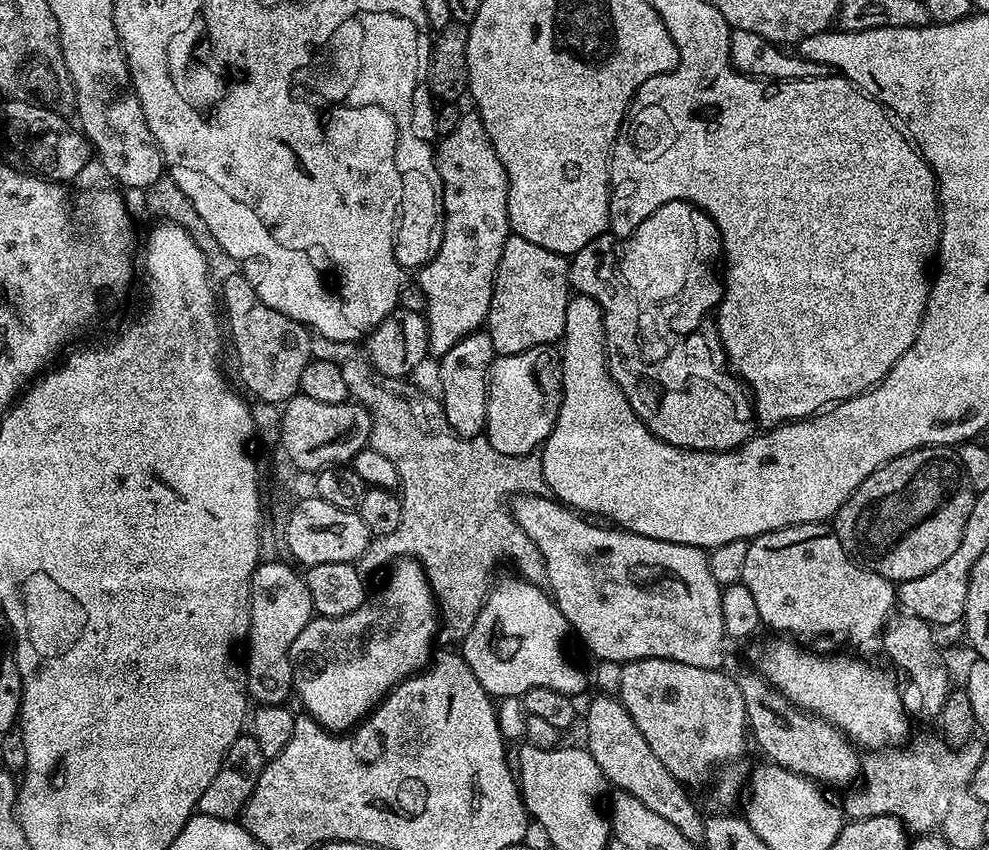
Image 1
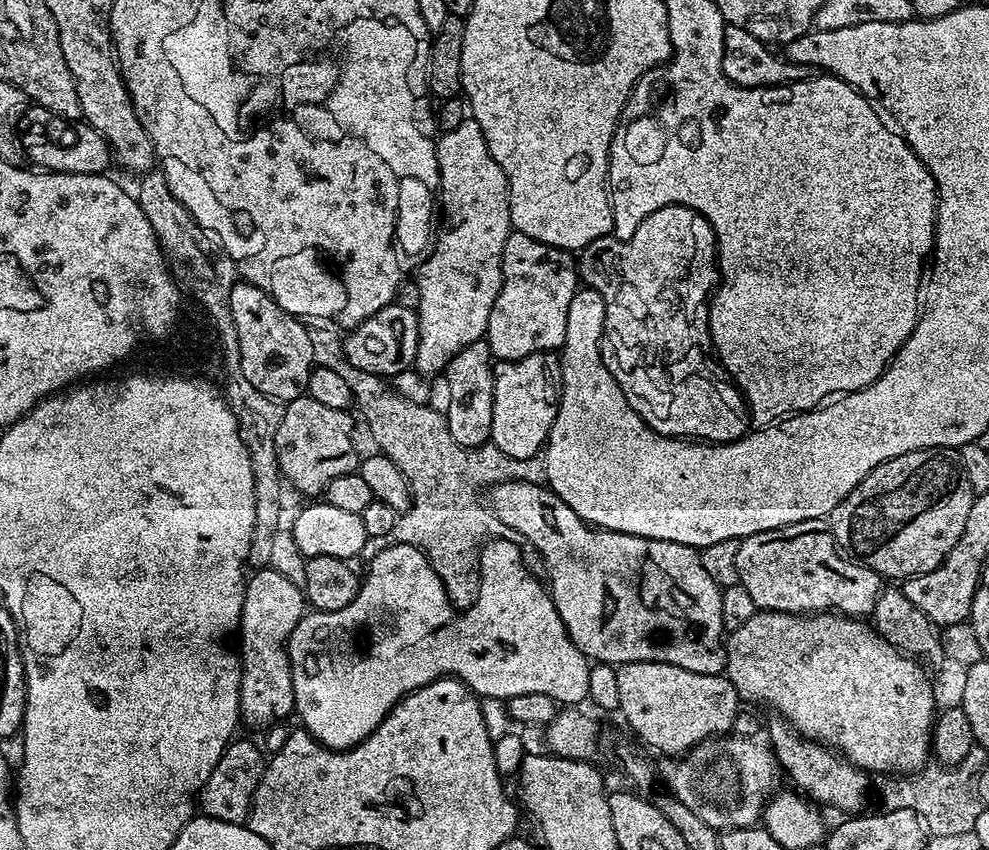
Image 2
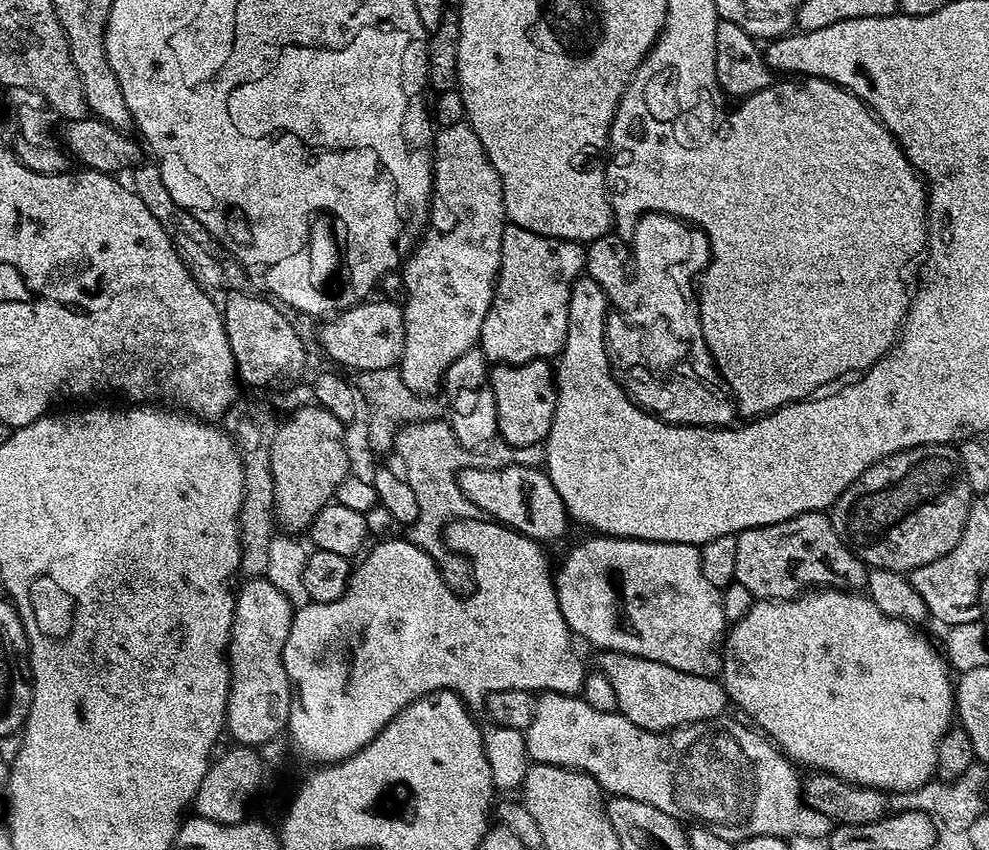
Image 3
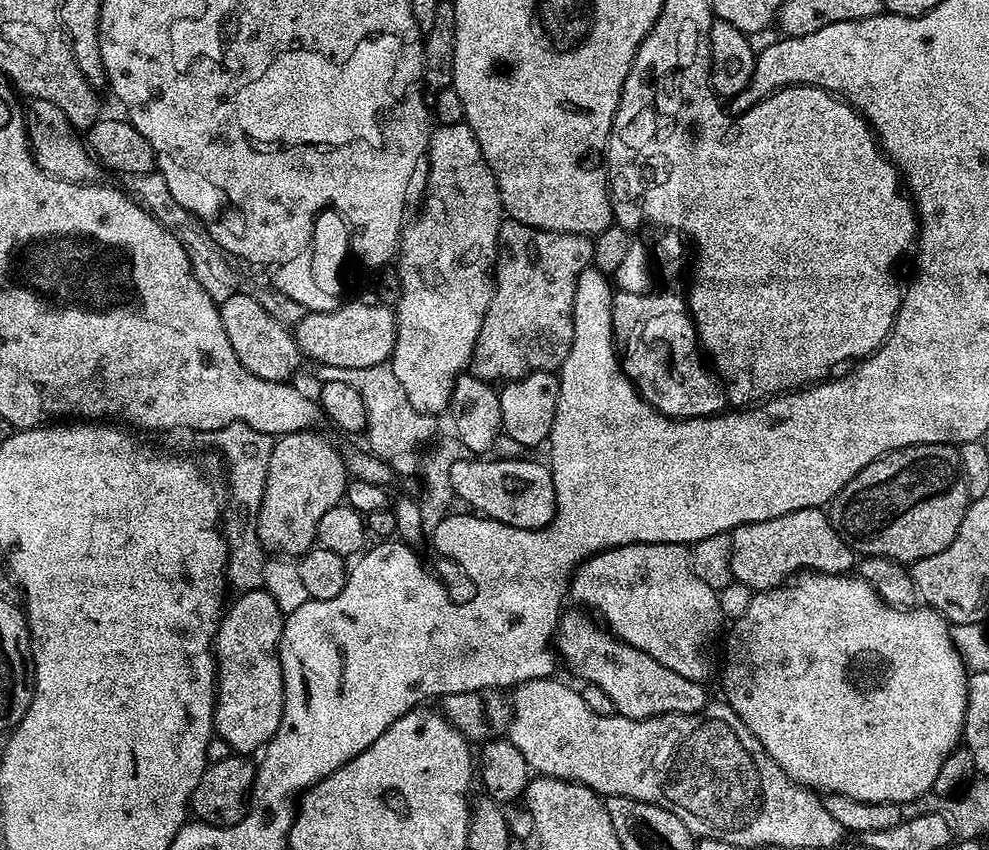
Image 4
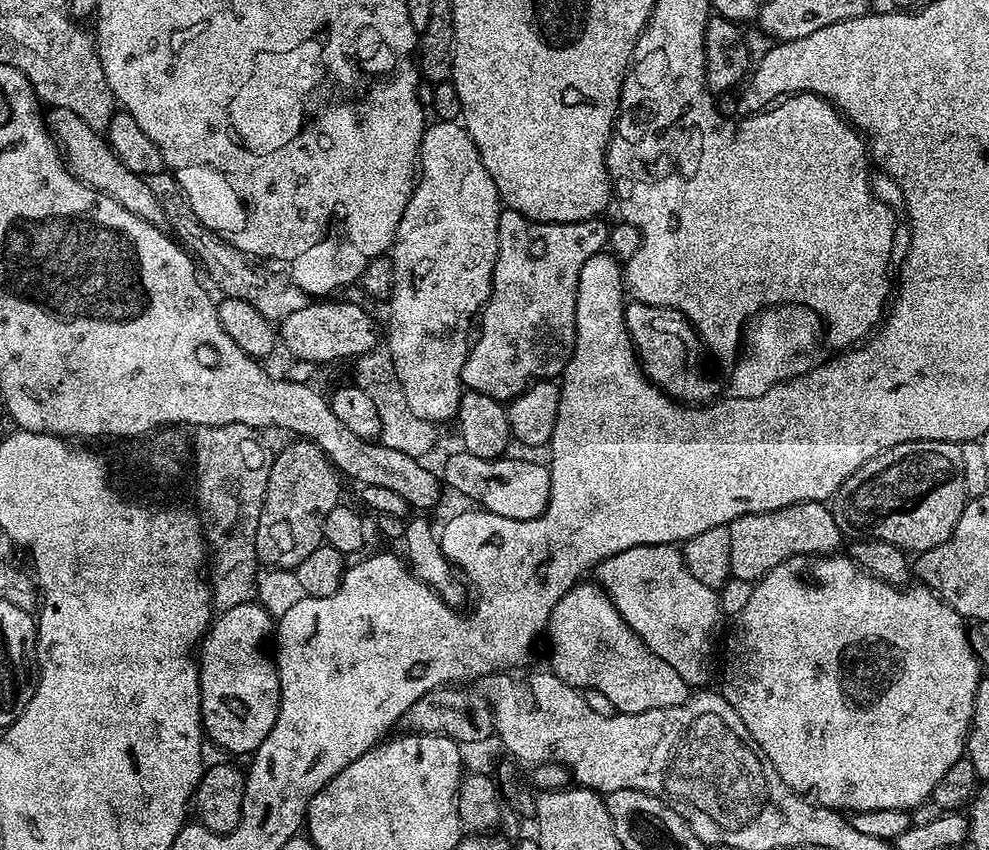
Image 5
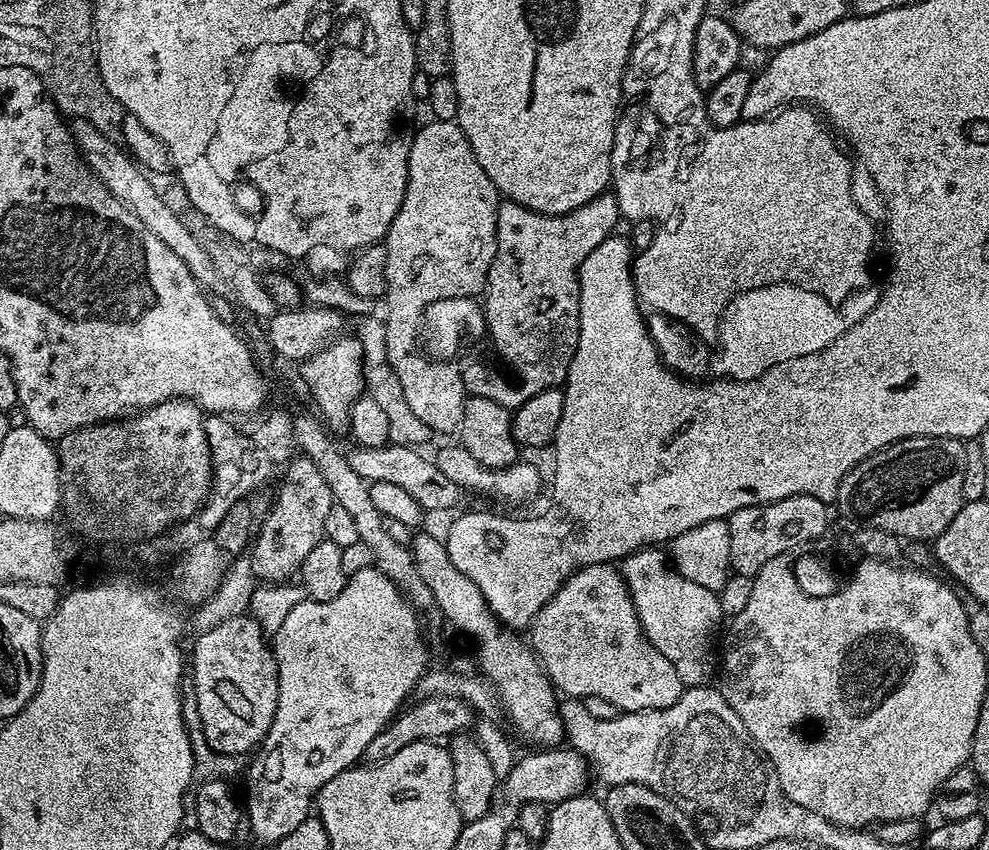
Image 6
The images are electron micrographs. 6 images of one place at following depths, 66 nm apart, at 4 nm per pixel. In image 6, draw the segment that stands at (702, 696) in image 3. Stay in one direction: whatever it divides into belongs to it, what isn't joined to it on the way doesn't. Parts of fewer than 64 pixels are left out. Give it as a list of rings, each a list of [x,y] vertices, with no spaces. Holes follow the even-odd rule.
[[[615,563],[586,566],[575,572],[560,587],[558,594],[538,610],[530,625],[531,632],[530,647],[540,661],[540,667],[557,693],[565,697],[606,698],[606,702],[614,702],[621,713],[641,712],[674,706],[686,687],[682,678],[678,678],[678,670],[670,666],[670,658],[661,654],[646,638],[623,571]]]

